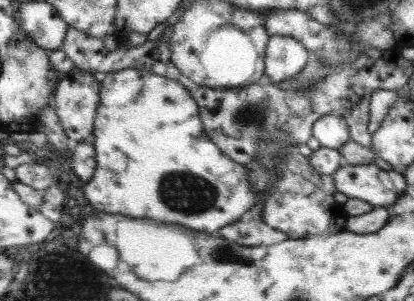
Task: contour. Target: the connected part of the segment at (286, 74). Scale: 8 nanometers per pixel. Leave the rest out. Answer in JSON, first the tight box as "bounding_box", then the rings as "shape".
{"bounding_box":[265,35,310,82],"shape":[[[272,35],[265,52],[265,80],[280,82],[296,77],[310,57],[310,50],[295,38]]]}

